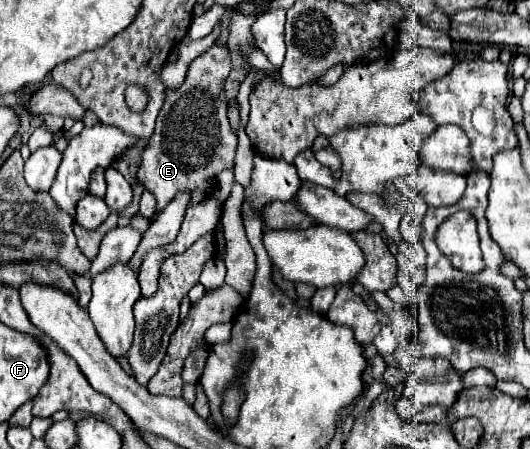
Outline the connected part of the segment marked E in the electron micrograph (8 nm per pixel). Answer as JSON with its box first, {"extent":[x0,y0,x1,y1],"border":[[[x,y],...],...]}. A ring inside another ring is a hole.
{"extent":[137,45,237,211],"border":[[[215,45],[191,63],[187,79],[179,89],[165,93],[155,133],[143,151],[137,173],[139,183],[155,195],[157,211],[161,211],[179,191],[189,191],[191,203],[207,199],[213,191],[217,173],[233,167],[237,135],[229,127],[227,103],[221,89],[229,71],[227,47]]]}

